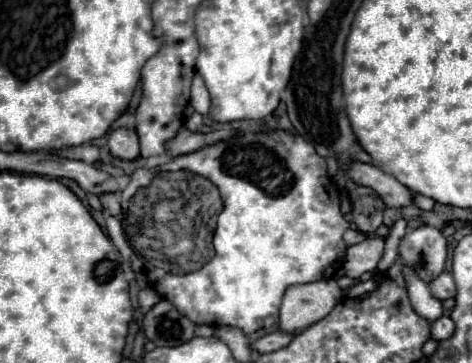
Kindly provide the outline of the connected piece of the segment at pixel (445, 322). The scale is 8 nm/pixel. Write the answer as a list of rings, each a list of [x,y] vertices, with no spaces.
[[[439,317],[435,323],[431,323],[431,339],[435,341],[443,341],[443,339],[449,339],[451,333],[455,331],[455,325],[451,321],[451,317]]]

